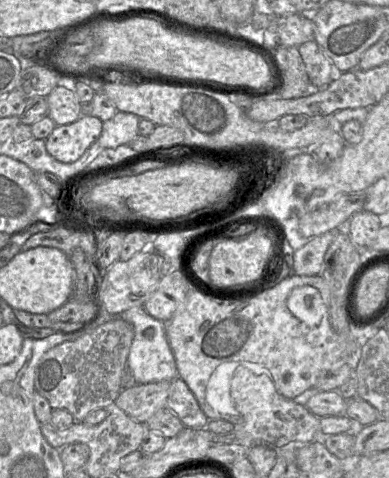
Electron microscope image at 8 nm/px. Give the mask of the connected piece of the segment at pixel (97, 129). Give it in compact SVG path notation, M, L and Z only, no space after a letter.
M81 116L74 123L56 126L45 140L46 150L61 163L76 162L99 139L102 126L94 116Z

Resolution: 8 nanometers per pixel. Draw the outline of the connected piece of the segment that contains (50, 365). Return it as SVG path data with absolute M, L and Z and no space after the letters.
M112 320L99 325L77 339L63 342L48 350L40 359L35 374L35 391L45 397L52 409L70 412L75 422L82 422L96 409L113 409L114 402L125 387L127 359L134 339L132 325L124 320Z

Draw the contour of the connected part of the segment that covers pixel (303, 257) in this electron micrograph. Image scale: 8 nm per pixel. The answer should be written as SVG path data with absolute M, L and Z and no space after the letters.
M343 227L329 230L308 240L303 247L294 251L292 272L299 276L321 274L324 255L342 229Z

